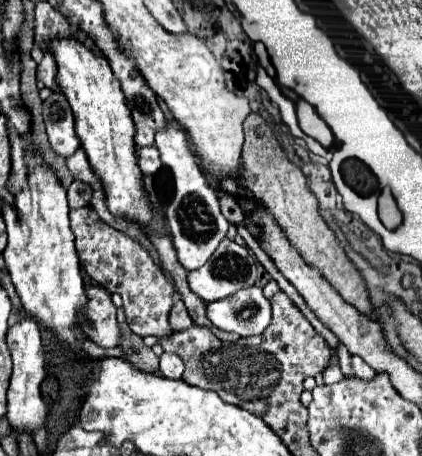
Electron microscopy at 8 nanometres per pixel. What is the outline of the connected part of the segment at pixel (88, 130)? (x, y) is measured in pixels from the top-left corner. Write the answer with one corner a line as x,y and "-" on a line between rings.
56,37
48,45
58,67
56,85
64,93
64,97
68,99
74,111
76,133
82,139
82,149
86,151
92,169
102,179
108,209
114,215
122,215
126,219
138,221
140,225
148,225
158,233
164,233
166,231
164,217
152,209
152,203
146,201
144,195
142,171
138,171
136,163
134,123
124,103
120,83
108,65
108,59
96,55
76,37
62,37
62,39

